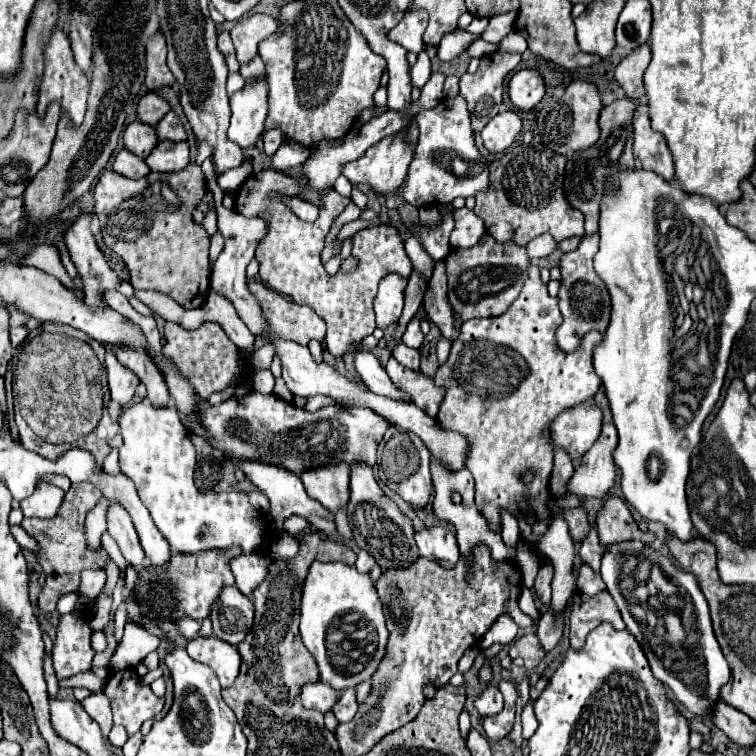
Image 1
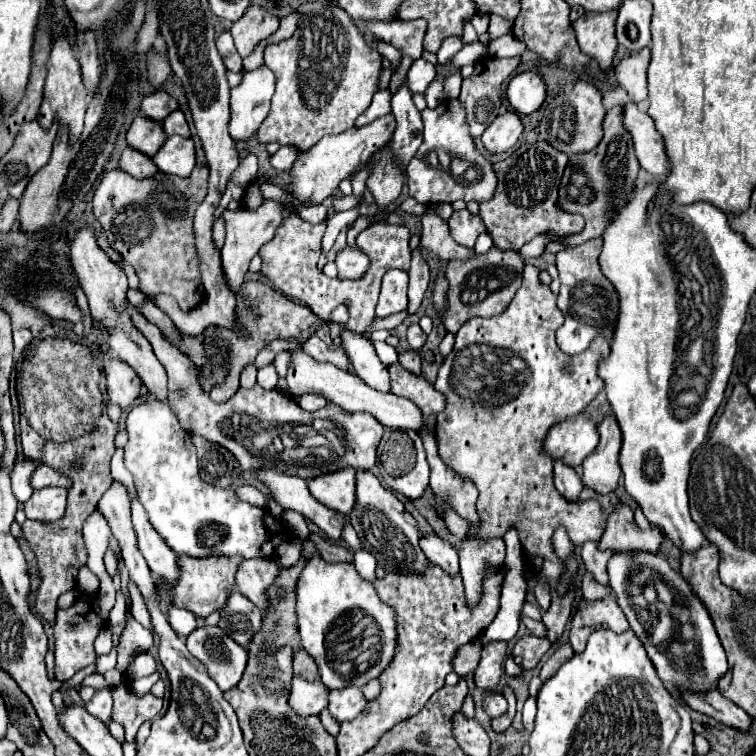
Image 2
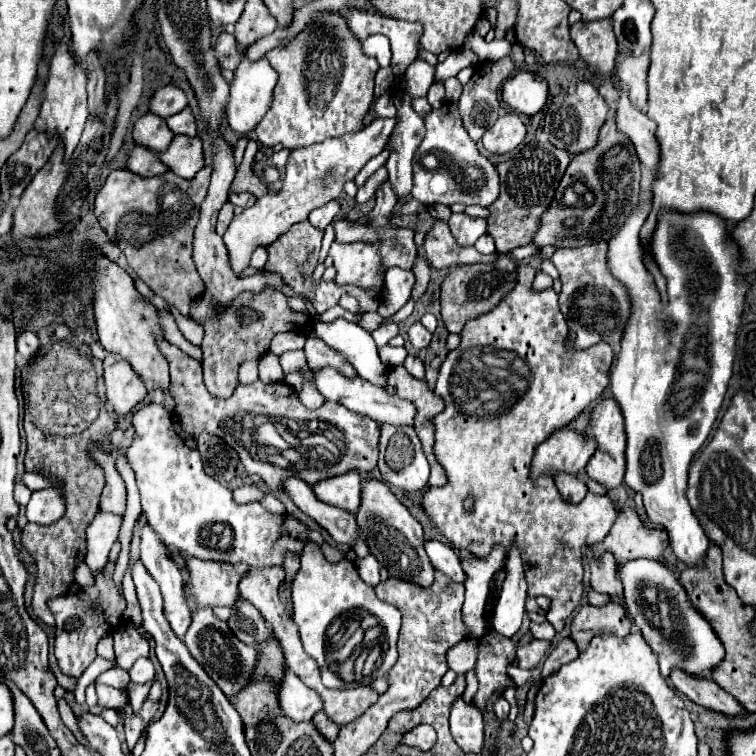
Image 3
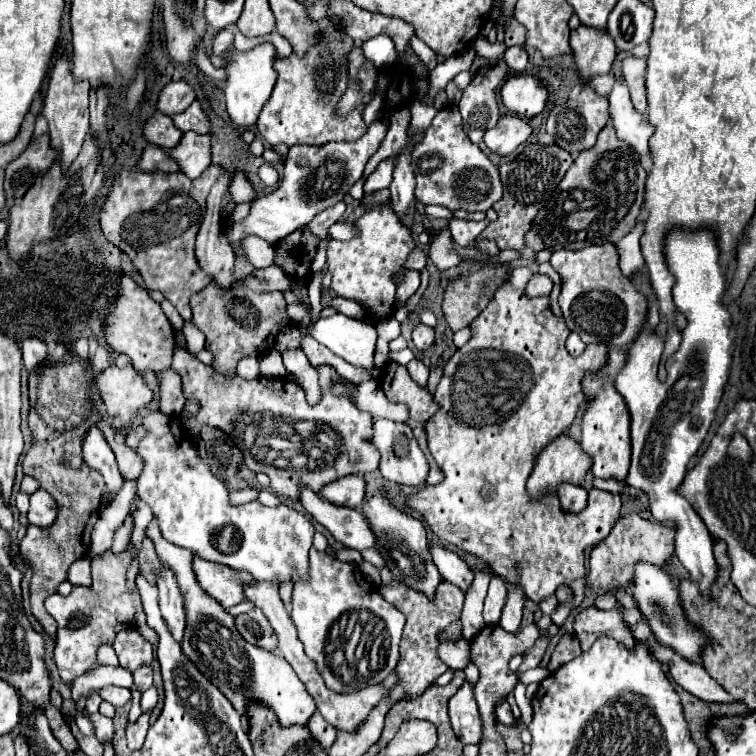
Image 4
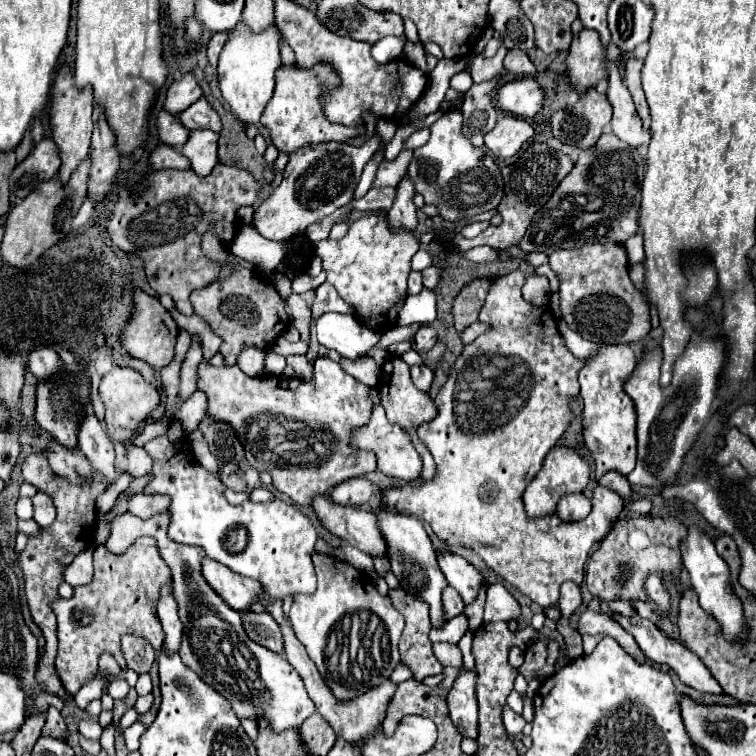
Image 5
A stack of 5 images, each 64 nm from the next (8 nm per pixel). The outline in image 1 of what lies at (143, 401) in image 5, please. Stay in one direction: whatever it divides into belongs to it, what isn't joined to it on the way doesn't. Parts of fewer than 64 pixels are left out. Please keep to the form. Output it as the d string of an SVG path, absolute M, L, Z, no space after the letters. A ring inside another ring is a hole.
M106 352L106 372L108 372L108 386L112 400L118 404L128 404L134 398L140 380L116 360L114 352Z

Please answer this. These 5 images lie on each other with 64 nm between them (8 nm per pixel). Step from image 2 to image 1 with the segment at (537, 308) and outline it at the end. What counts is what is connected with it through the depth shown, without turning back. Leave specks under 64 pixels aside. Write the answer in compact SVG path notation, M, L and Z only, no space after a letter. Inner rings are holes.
M530 266L530 272L520 296L504 314L496 318L472 318L462 324L460 336L452 344L448 362L440 366L434 376L434 382L446 388L446 394L436 418L438 424L466 436L470 442L466 468L472 472L476 482L476 502L480 512L496 530L500 530L500 516L498 516L500 508L508 510L516 518L518 514L524 514L528 528L532 528L530 536L526 534L522 536L522 540L528 544L538 544L538 540L550 526L552 516L560 512L560 508L550 500L550 494L548 494L548 482L550 482L552 458L554 458L550 424L562 410L592 398L602 384L592 366L592 348L602 340L602 334L588 332L580 348L576 348L574 352L564 352L556 346L556 336L554 336L560 322L562 322L562 314L558 310L558 298L552 298L548 294L546 284L540 280L538 266ZM528 468L534 468L536 472L532 496L528 494L530 486L524 486L522 482L518 482L520 474ZM568 508L568 510L562 510L562 516L566 518L566 522L570 526L570 536L574 540L584 540L584 536L588 534L588 528L590 528L586 510L584 508ZM552 611L544 613L539 618L536 636L538 636L544 652L550 652L558 644L558 640L562 638L562 628L564 628L564 624L560 624L560 620L552 618Z

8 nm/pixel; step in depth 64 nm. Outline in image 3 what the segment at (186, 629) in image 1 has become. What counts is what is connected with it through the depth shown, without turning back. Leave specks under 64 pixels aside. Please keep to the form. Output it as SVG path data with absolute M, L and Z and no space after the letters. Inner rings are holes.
M150 526L140 530L140 558L152 578L160 584L164 596L164 616L168 618L174 634L184 638L188 624L192 622L192 608L184 598L184 578L172 556L168 556L166 546Z

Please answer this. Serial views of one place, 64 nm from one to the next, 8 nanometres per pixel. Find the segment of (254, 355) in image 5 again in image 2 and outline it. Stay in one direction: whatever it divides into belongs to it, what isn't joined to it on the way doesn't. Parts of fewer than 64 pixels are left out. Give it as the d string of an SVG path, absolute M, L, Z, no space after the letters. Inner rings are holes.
M249 364L240 375L240 387L252 388L256 384L257 368L254 364Z

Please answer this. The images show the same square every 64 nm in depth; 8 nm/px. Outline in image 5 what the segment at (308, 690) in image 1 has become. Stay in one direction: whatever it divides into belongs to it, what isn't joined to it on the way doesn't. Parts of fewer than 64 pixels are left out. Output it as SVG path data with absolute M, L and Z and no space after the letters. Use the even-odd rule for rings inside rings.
M130 513L118 516L112 521L106 548L114 554L122 554L136 538L154 536L162 560L172 570L172 584L180 608L180 618L184 624L184 636L180 646L180 658L188 668L192 668L206 684L220 692L232 706L238 718L258 720L260 716L272 718L274 732L284 732L288 728L300 728L300 724L314 714L314 704L298 676L298 672L288 664L282 654L270 652L254 644L240 622L240 612L224 604L224 600L206 584L200 574L200 560L204 550L196 546L176 544L166 536L168 514L156 514L150 520L142 520Z

